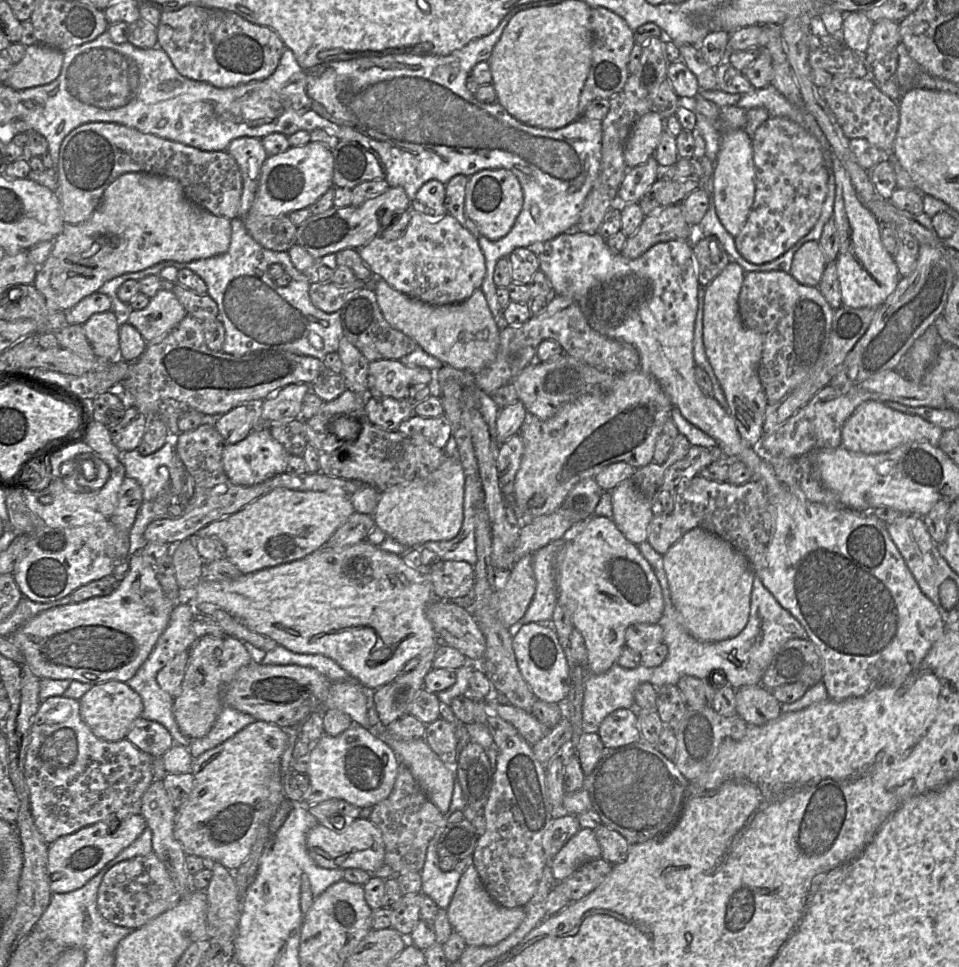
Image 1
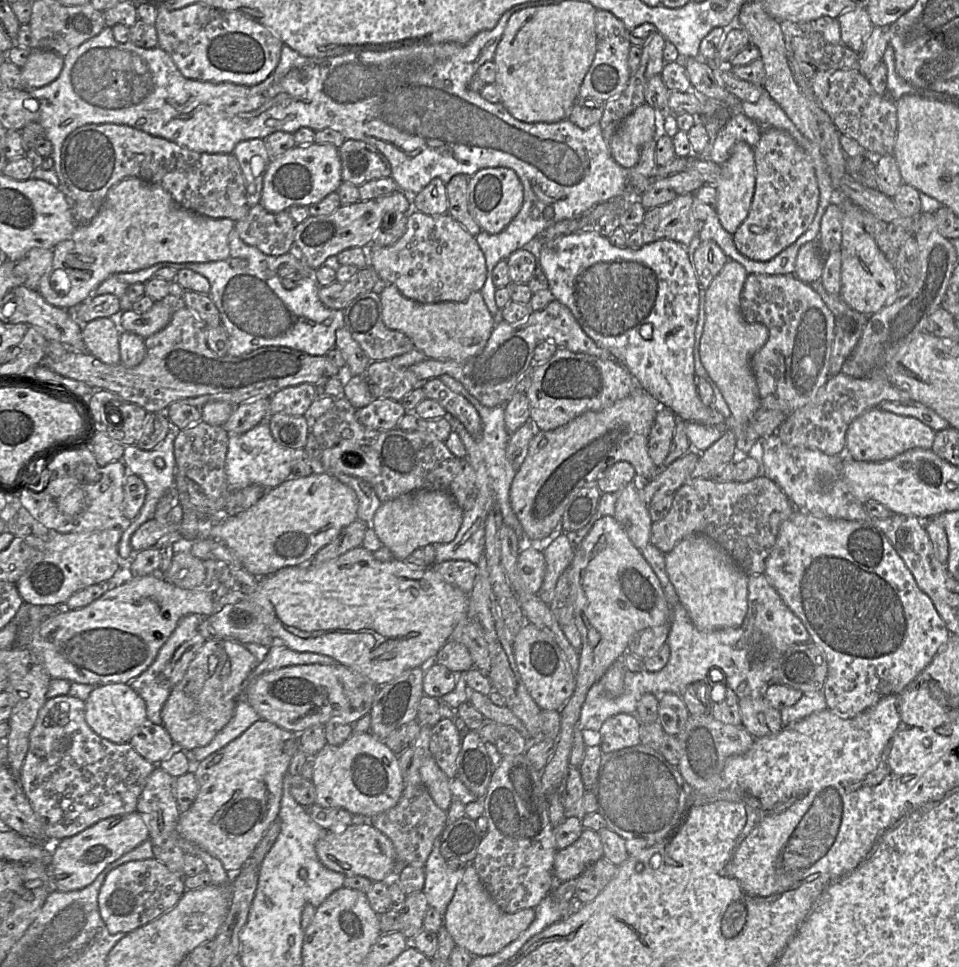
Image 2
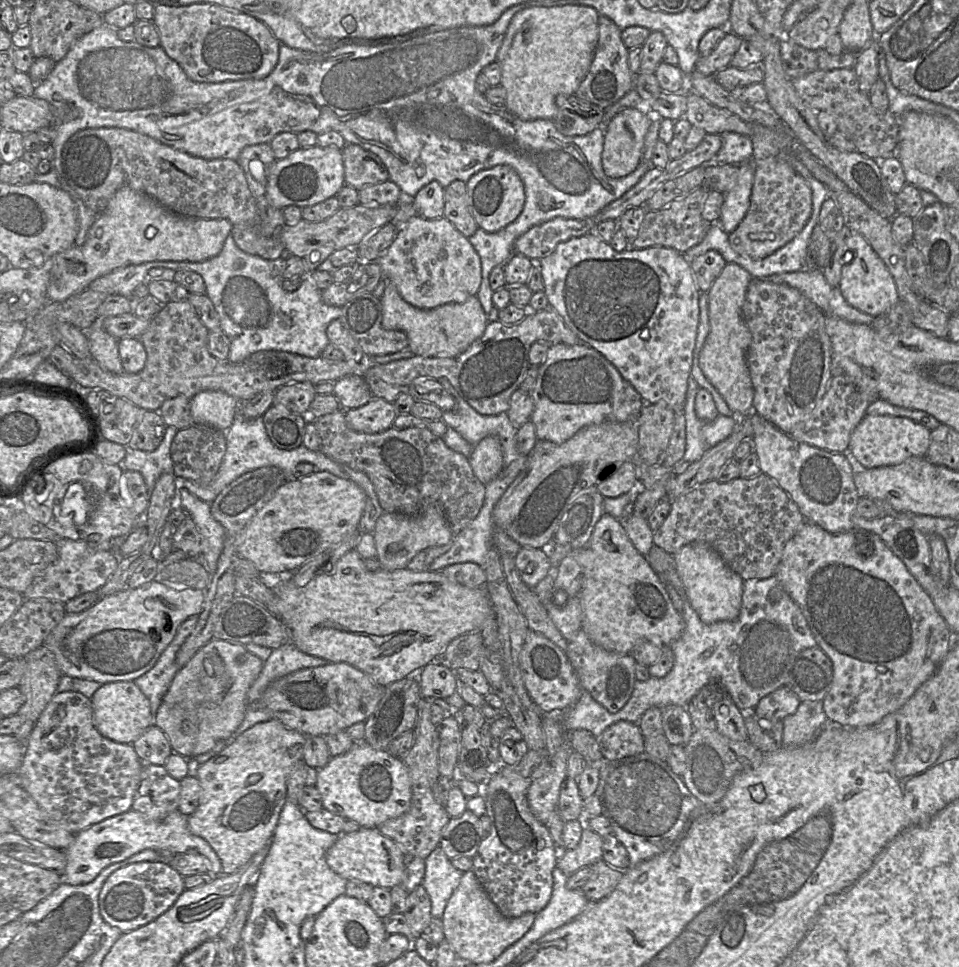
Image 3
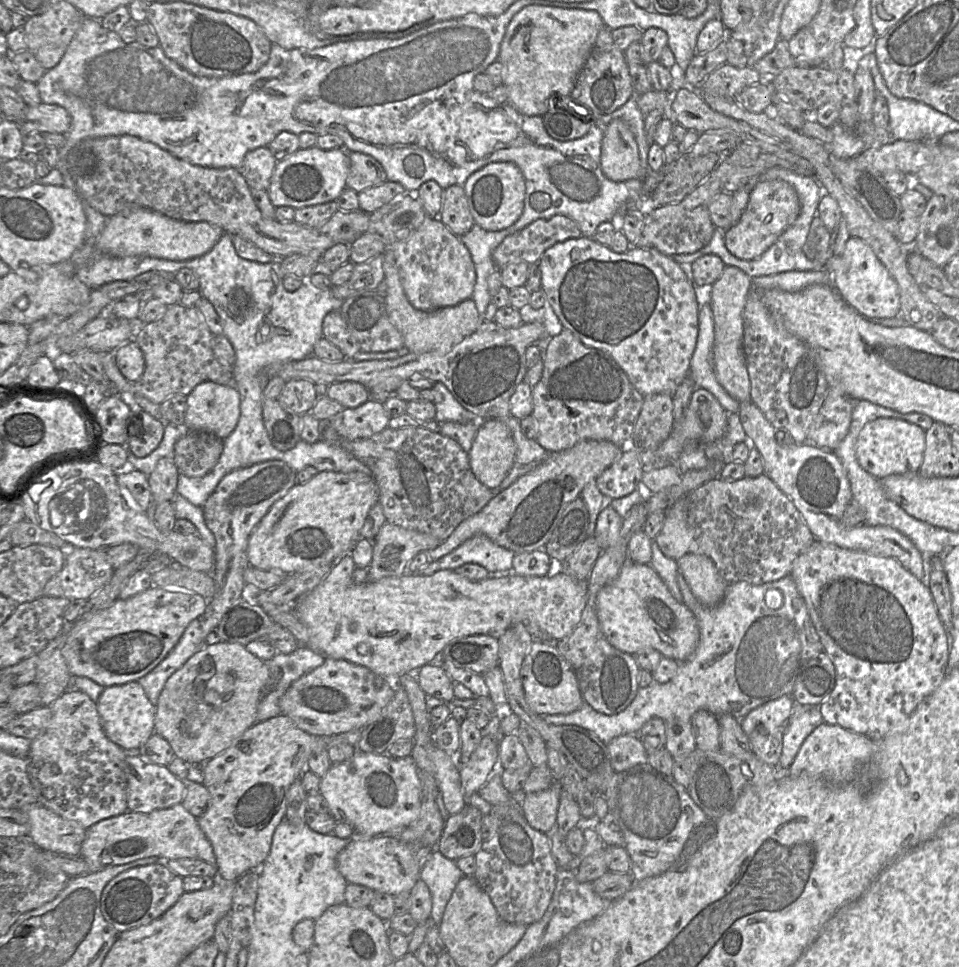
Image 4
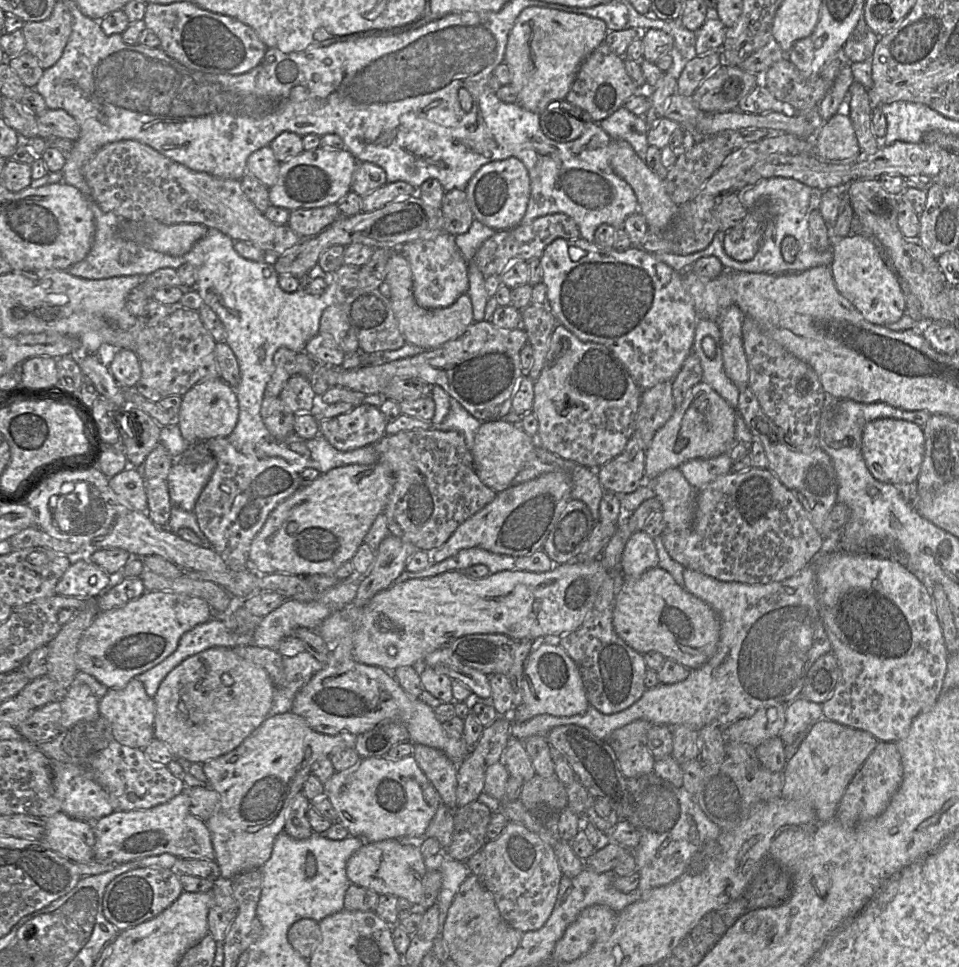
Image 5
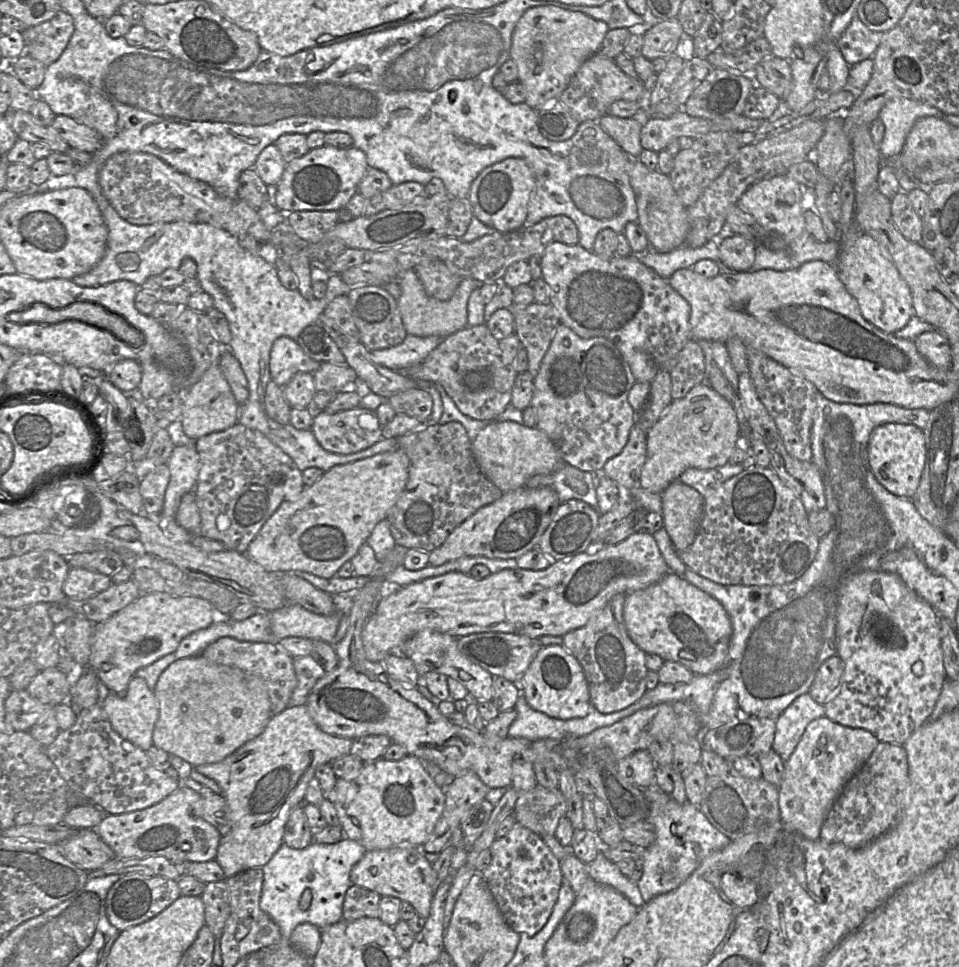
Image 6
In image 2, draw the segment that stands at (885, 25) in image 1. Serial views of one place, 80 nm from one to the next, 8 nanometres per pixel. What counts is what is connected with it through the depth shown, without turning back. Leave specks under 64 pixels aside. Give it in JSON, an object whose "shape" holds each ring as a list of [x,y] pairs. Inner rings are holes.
{"shape":[[[874,26],[859,55],[859,72],[867,79],[883,59],[889,46],[889,27]]]}

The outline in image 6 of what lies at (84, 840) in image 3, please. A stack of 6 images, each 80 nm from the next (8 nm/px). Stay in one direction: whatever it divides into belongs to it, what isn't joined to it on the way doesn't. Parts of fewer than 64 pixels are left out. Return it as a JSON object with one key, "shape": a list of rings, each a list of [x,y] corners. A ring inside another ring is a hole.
{"shape":[[[180,786],[150,807],[122,814],[105,814],[96,831],[120,859],[163,856],[173,864],[213,860],[221,834],[204,819],[193,816],[194,805],[200,799],[198,792]]]}

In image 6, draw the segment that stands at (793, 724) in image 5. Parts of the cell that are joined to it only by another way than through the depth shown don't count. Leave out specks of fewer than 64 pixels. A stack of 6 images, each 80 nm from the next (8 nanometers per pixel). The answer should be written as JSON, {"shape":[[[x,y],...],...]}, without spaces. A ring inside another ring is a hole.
{"shape":[[[808,692],[797,697],[776,721],[772,750],[786,763],[808,724],[824,715],[824,705],[817,703]]]}

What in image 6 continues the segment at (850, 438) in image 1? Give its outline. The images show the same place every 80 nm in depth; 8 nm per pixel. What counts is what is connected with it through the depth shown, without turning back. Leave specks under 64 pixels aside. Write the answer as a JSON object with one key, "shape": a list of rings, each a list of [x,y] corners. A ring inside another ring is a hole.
{"shape":[[[887,423],[876,427],[869,439],[868,459],[878,482],[890,493],[912,499],[924,471],[927,459],[922,429],[912,424]]]}

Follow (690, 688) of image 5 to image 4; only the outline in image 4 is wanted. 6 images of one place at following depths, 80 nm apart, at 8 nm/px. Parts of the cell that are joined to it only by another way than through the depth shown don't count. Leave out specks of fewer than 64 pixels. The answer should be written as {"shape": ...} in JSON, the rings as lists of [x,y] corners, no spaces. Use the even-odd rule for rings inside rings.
{"shape":[[[652,540],[652,559],[650,565],[667,586],[671,595],[683,603],[695,616],[700,637],[693,655],[681,662],[677,674],[667,683],[653,681],[647,687],[639,687],[631,704],[616,715],[605,715],[594,710],[584,701],[581,708],[569,714],[541,715],[553,725],[576,725],[593,731],[606,745],[615,737],[624,734],[637,734],[651,718],[667,721],[680,719],[691,721],[699,710],[706,710],[715,716],[730,714],[738,721],[756,707],[784,695],[791,695],[798,679],[801,666],[809,659],[824,651],[820,637],[811,621],[806,602],[790,575],[764,584],[751,584],[746,581],[730,582],[723,600],[715,607],[702,605],[692,594],[684,577],[679,573],[677,561],[667,557]]]}

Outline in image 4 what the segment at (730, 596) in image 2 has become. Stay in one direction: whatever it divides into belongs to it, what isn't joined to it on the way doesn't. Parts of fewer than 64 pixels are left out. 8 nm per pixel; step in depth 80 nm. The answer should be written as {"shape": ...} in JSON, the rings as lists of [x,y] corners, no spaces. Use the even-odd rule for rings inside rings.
{"shape":[[[688,553],[677,560],[677,565],[679,574],[702,605],[715,607],[723,600],[729,583],[709,557]]]}

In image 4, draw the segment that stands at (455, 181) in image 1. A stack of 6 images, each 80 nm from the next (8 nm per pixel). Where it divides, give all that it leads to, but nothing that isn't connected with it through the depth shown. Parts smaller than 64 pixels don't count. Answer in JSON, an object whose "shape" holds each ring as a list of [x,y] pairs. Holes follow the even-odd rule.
{"shape":[[[463,185],[444,189],[442,209],[438,217],[457,236],[470,231],[475,224]]]}

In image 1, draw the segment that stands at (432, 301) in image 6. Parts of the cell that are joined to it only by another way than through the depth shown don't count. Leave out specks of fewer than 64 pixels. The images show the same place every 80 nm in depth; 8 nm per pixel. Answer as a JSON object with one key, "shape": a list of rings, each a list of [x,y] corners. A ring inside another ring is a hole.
{"shape":[[[383,278],[377,281],[375,293],[385,320],[444,365],[474,374],[495,360],[500,343],[500,329],[481,288],[476,289],[463,302],[437,306],[397,291]]]}

